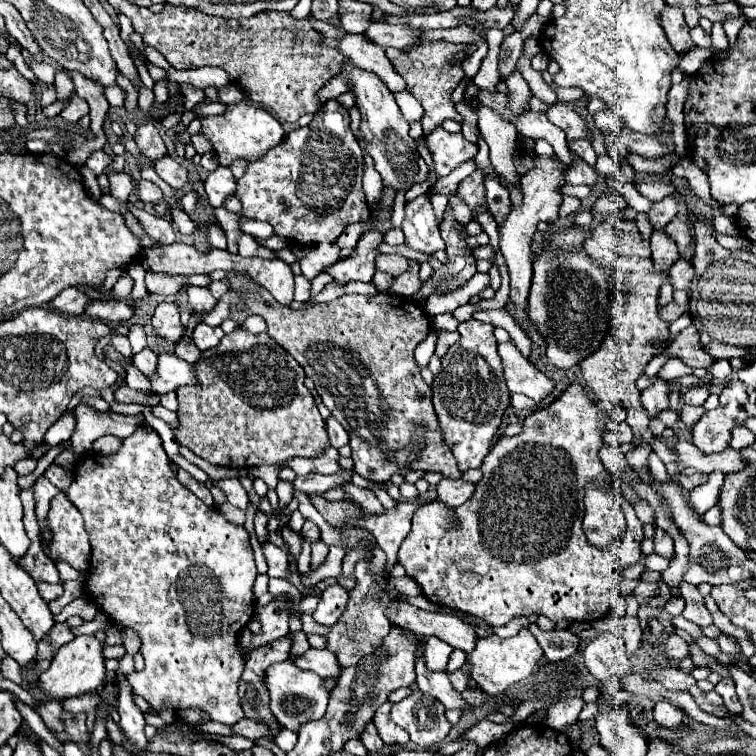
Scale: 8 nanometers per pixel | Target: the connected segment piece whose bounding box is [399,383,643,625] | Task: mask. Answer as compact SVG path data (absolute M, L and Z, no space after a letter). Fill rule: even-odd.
M573 383L547 409L531 413L523 421L519 435L499 437L483 459L483 479L475 485L475 493L457 507L455 513L449 513L441 501L423 503L415 511L411 533L399 549L399 563L405 567L407 575L421 585L423 595L435 605L479 617L489 625L505 625L515 617L529 617L535 613L545 615L555 623L603 619L621 597L617 587L619 577L641 557L639 551L643 541L641 521L627 501L623 503L625 534L619 541L613 541L609 549L591 545L581 529L587 481L597 479L603 485L613 481L597 455L603 441L601 431L607 429L607 419L607 413L599 411L585 395L583 385ZM451 517L459 519L459 529L447 531Z

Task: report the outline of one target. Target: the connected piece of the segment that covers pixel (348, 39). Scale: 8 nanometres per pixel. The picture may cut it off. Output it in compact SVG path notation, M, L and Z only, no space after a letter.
M343 35L339 39L337 49L347 59L351 59L353 65L359 65L359 69L367 69L375 73L393 93L405 91L405 81L391 67L385 51L375 43L369 43L365 35Z

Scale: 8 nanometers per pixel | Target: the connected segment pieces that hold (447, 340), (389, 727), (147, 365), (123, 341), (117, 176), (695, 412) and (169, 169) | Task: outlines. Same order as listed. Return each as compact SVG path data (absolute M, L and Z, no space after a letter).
M441 331L439 335L437 335L437 351L435 351L435 355L437 357L443 357L445 353L447 353L447 349L453 345L453 343L457 343L459 341L459 333L457 331Z
M389 701L379 705L379 709L375 711L375 717L373 717L373 723L375 723L381 739L387 745L405 745L409 741L409 733L391 721L389 711L391 711L391 703Z
M143 349L141 353L137 353L135 357L133 357L133 363L135 363L135 367L147 377L147 379L151 379L153 375L155 375L155 365L157 365L157 353L153 351L153 349Z
M115 336L111 344L125 357L129 357L132 354L132 348L127 336Z
M111 173L109 185L111 185L111 195L121 203L125 203L133 191L133 179L127 173Z
M683 405L683 407L681 407L681 421L683 421L687 427L693 427L693 425L703 417L703 413L705 413L703 407Z
M161 157L159 161L155 161L155 171L157 171L157 175L165 181L165 183L169 183L173 189L181 189L181 187L185 187L187 185L187 181L189 181L189 175L187 175L187 169L179 163L179 161L175 161L173 157Z

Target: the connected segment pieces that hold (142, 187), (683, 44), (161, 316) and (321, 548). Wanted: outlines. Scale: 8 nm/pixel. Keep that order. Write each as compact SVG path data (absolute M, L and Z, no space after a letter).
M139 181L137 185L137 195L143 203L157 203L157 201L163 201L163 191L155 185L155 183L149 183L149 181Z
M665 3L665 9L661 13L661 25L663 25L663 31L667 33L667 39L671 43L671 47L681 53L681 51L687 51L693 47L693 41L689 37L689 27L685 23L685 17L683 13L679 13L679 9L675 9L675 5L667 5Z
M159 303L153 315L153 329L159 339L175 343L183 337L185 325L179 319L179 307L175 303Z
M317 541L312 543L311 545L311 573L319 567L319 563L323 561L323 559L326 559L328 553L329 553L329 548L325 543L321 543L321 541Z

